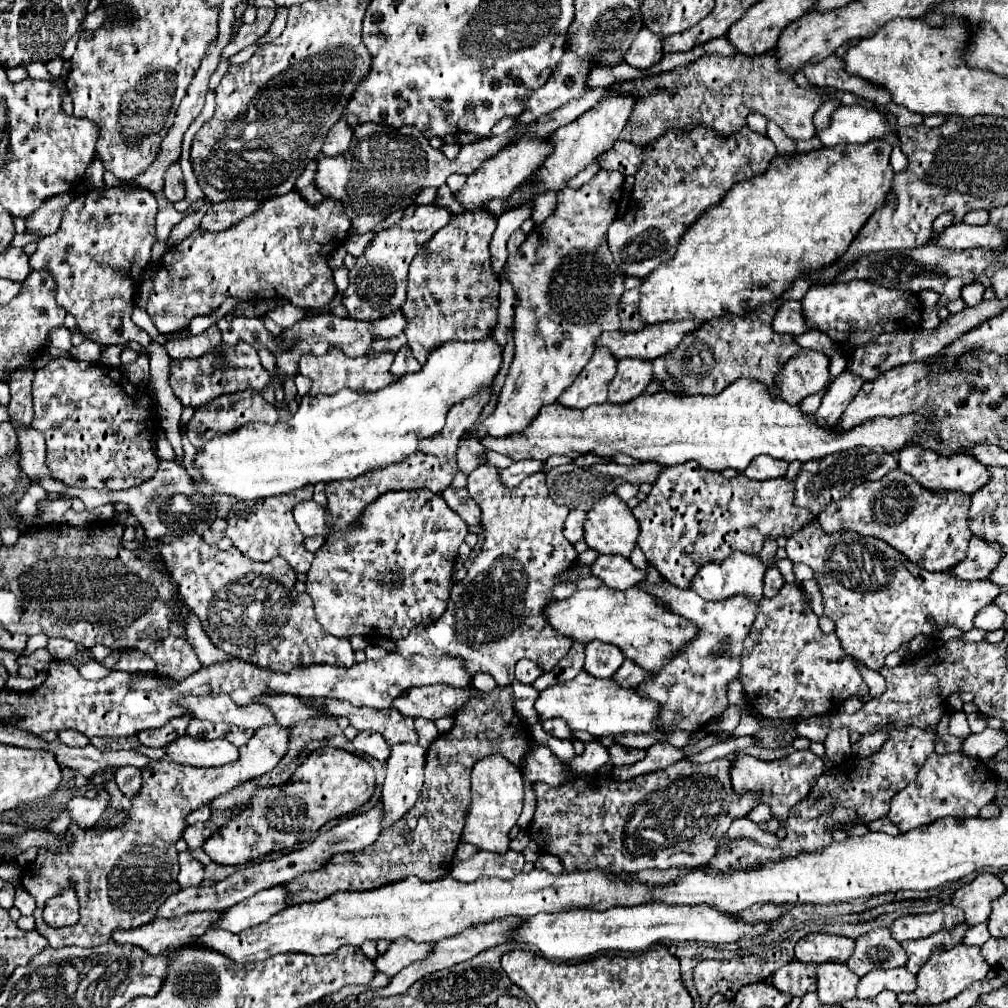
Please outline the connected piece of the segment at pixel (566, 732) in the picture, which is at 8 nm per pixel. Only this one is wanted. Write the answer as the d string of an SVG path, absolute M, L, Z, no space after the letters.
M551 718L543 722L543 730L547 734L551 734L553 738L561 738L561 740L573 740L573 730L567 726L567 722L563 718Z

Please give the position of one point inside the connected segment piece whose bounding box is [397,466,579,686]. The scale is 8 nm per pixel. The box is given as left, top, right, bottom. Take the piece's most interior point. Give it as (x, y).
(496, 616)

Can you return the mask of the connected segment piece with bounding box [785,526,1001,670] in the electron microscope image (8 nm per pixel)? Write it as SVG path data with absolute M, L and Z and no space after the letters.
M805 526L787 538L785 550L793 562L801 562L813 568L821 586L825 616L837 624L835 634L841 642L841 648L849 656L859 658L871 670L881 670L883 660L889 652L899 650L901 644L911 642L919 634L931 636L937 628L943 628L947 624L969 632L973 628L973 618L977 610L991 604L993 598L1001 592L999 586L993 586L987 580L965 582L949 576L947 572L923 570L883 540L873 536L861 536L853 530L839 530L827 534L821 526Z

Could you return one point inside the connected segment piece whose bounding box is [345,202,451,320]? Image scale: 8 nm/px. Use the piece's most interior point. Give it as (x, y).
(377, 285)

